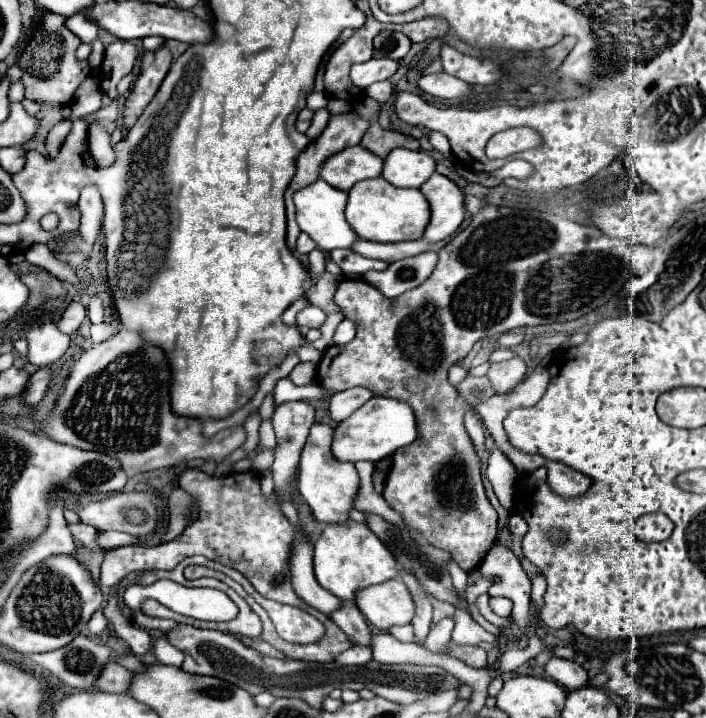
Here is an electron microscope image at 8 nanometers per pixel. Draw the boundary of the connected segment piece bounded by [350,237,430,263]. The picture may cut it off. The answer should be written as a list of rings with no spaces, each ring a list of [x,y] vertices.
[[[356,239],[354,245],[350,247],[354,253],[368,257],[368,259],[384,259],[388,263],[404,259],[404,257],[412,257],[418,255],[422,251],[430,249],[428,241],[406,241],[406,243],[374,243],[374,241],[366,241],[366,239]]]

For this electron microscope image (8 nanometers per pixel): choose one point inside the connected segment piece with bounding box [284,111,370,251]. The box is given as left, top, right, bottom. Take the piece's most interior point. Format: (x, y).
(344, 130)

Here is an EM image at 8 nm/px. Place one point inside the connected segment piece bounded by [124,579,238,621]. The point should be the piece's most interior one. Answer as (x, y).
(209, 604)

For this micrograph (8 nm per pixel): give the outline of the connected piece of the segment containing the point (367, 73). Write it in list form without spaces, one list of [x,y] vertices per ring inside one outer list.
[[[370,59],[370,61],[354,65],[350,71],[350,79],[358,89],[366,89],[368,85],[372,85],[376,81],[390,79],[396,73],[396,69],[398,69],[398,61]]]

